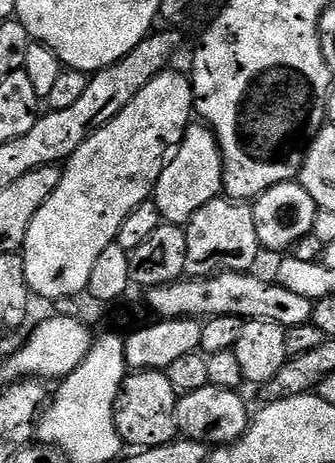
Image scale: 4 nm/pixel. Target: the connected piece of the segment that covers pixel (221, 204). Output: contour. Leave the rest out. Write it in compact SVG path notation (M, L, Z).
M226 196L209 200L209 204L205 204L205 208L198 210L186 223L185 229L189 240L187 274L196 278L250 271L254 267L251 265L261 255L255 212L246 201L232 200Z

